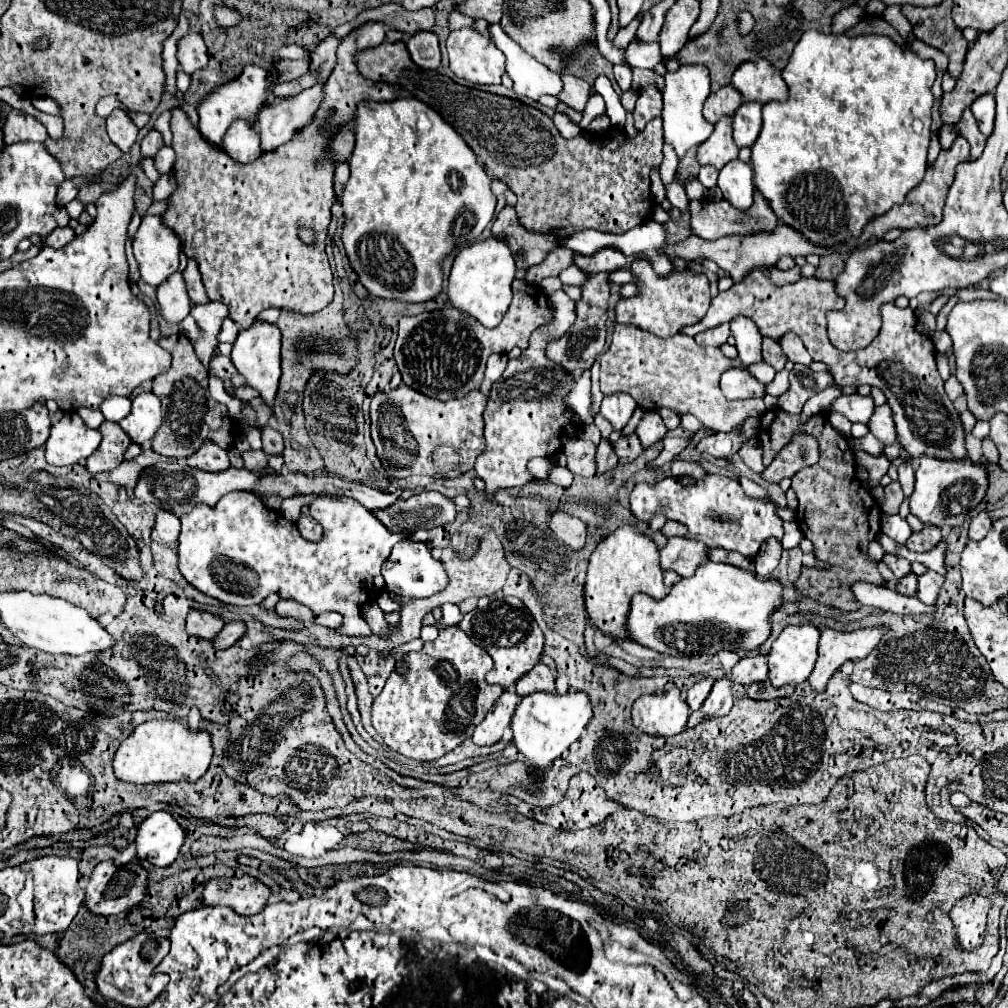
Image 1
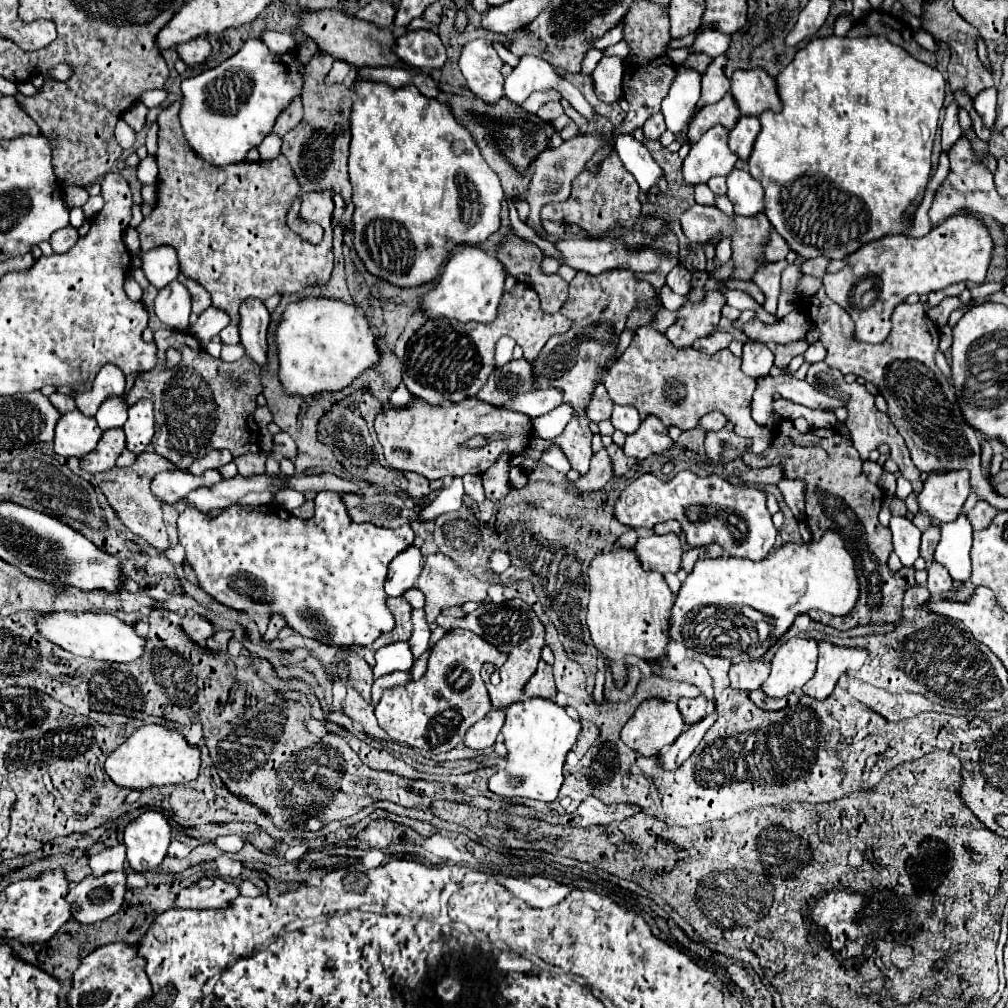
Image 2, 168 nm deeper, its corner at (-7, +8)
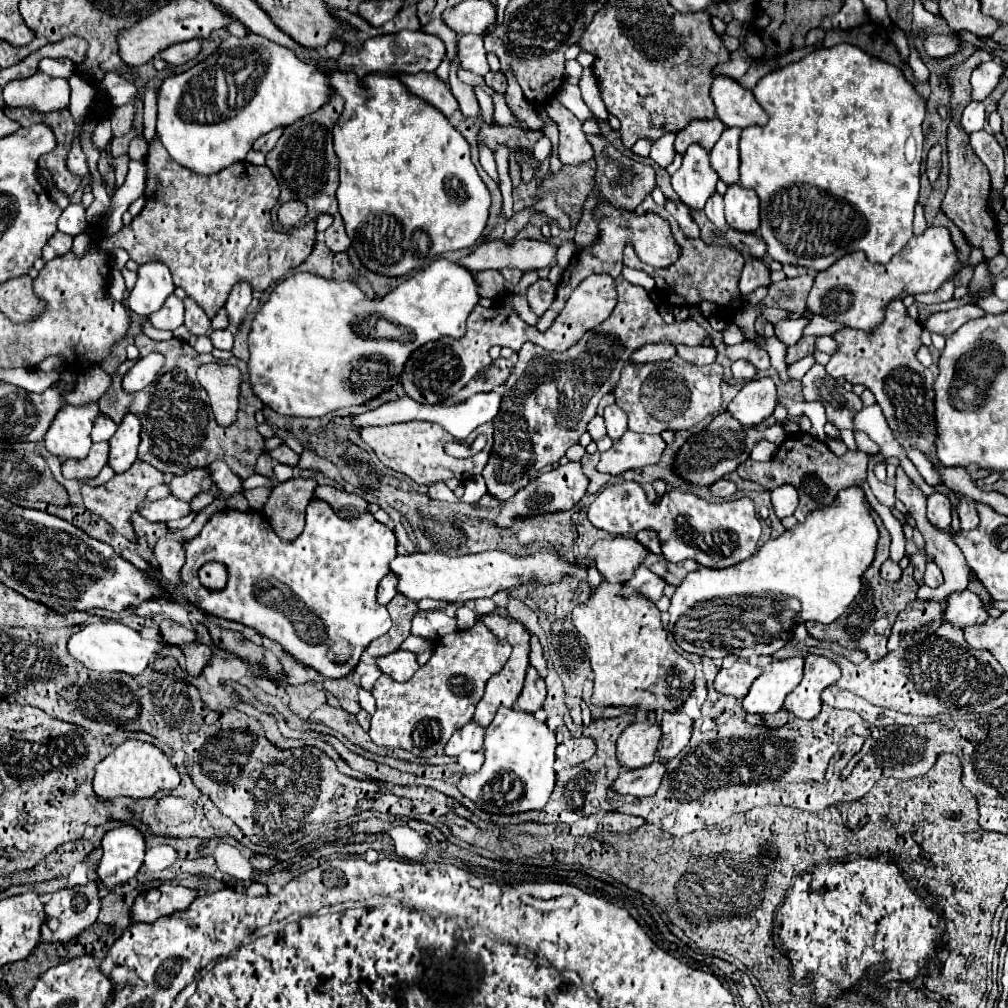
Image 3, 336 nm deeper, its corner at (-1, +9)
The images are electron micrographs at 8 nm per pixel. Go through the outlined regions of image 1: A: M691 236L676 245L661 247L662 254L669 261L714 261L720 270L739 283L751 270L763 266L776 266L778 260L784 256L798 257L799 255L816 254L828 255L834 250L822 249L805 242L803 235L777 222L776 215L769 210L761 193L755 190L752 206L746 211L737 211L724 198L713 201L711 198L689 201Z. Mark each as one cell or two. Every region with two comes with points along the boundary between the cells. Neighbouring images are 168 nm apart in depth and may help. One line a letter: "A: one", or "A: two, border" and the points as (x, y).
A: two, border (778, 223), (771, 233), (754, 233), (749, 236), (731, 234), (710, 241), (691, 235)

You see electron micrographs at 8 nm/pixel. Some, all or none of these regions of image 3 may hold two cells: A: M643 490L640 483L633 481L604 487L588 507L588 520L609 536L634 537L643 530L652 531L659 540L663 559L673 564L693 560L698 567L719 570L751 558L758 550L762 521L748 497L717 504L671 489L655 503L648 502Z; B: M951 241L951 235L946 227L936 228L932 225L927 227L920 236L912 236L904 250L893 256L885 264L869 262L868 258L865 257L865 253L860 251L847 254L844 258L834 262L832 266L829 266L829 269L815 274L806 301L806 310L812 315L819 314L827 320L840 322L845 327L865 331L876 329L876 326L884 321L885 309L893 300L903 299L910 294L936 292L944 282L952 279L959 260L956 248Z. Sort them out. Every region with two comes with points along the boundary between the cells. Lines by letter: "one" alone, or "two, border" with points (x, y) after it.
A: one
B: one

